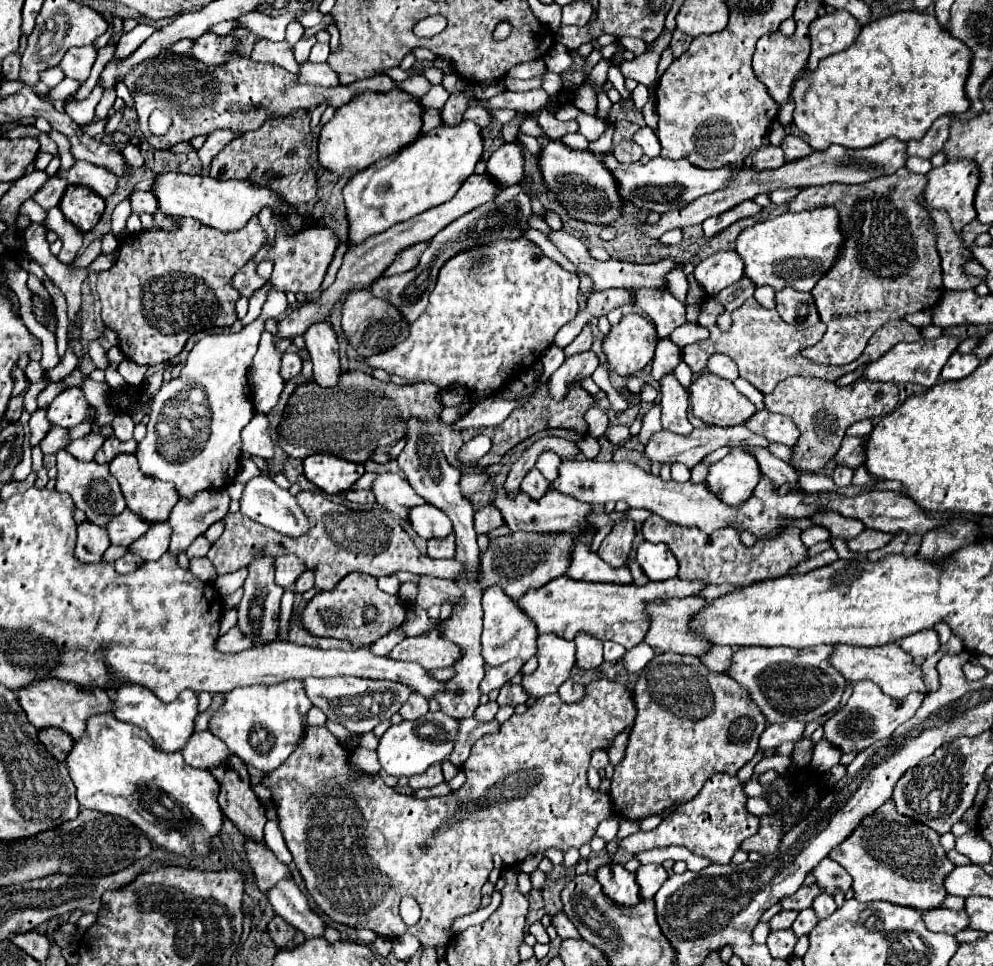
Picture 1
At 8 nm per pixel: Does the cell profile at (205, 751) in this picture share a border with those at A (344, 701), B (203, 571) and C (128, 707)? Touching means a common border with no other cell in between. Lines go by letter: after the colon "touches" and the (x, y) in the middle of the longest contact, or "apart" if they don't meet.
A: apart
B: apart
C: touches (187, 741)

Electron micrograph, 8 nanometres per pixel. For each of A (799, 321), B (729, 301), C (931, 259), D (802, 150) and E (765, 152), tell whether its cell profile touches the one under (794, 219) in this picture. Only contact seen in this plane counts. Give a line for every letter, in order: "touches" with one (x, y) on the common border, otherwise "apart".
A: touches (794, 289)
B: touches (750, 280)
C: touches (839, 230)
D: apart
E: apart

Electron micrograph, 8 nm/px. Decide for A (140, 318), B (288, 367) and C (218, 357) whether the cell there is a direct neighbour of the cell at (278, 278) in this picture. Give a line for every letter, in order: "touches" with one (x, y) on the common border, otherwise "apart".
A: touches (258, 250)
B: apart
C: touches (279, 291)

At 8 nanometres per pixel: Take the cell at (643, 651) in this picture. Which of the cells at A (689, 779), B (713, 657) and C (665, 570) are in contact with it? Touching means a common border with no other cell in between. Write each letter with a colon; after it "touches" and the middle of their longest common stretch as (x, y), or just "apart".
A: touches (647, 663)
B: apart
C: apart

